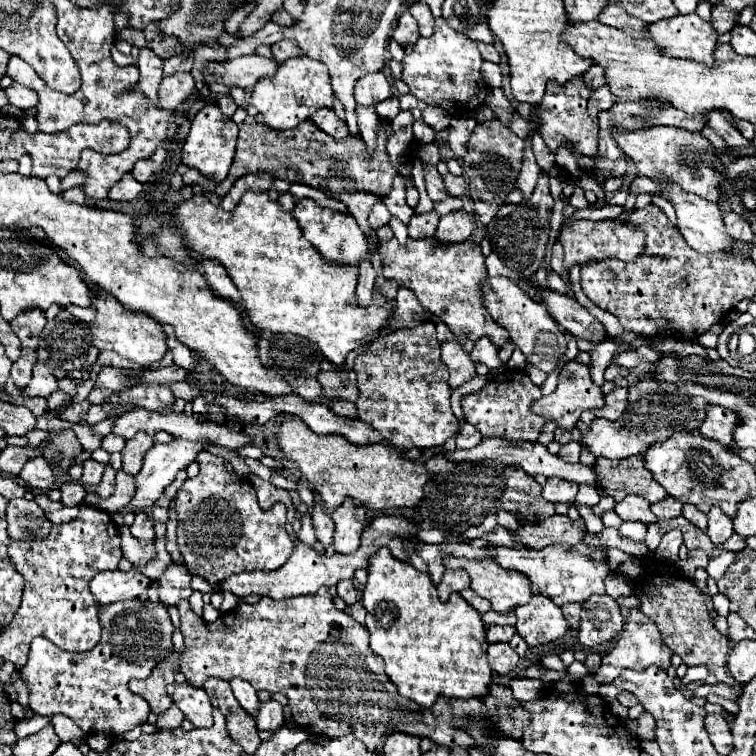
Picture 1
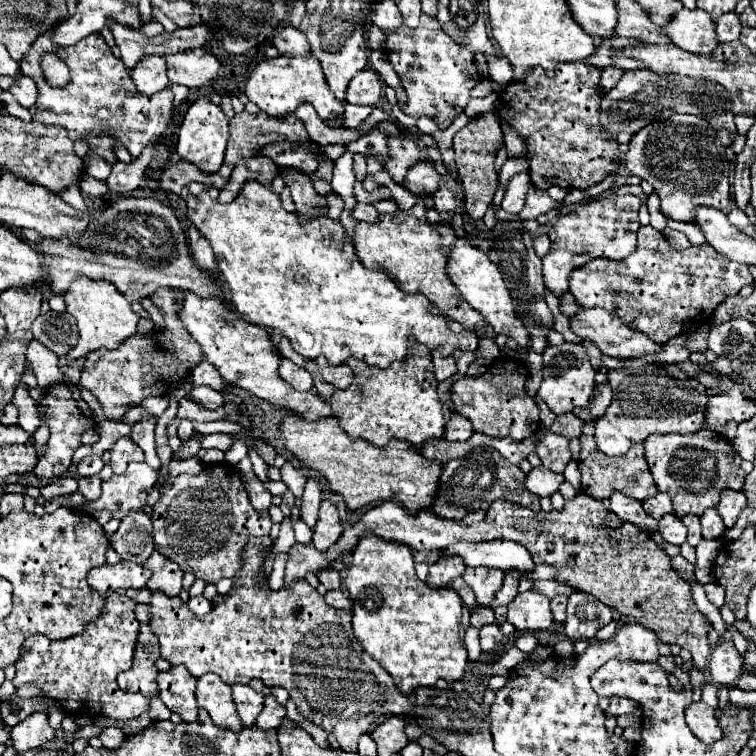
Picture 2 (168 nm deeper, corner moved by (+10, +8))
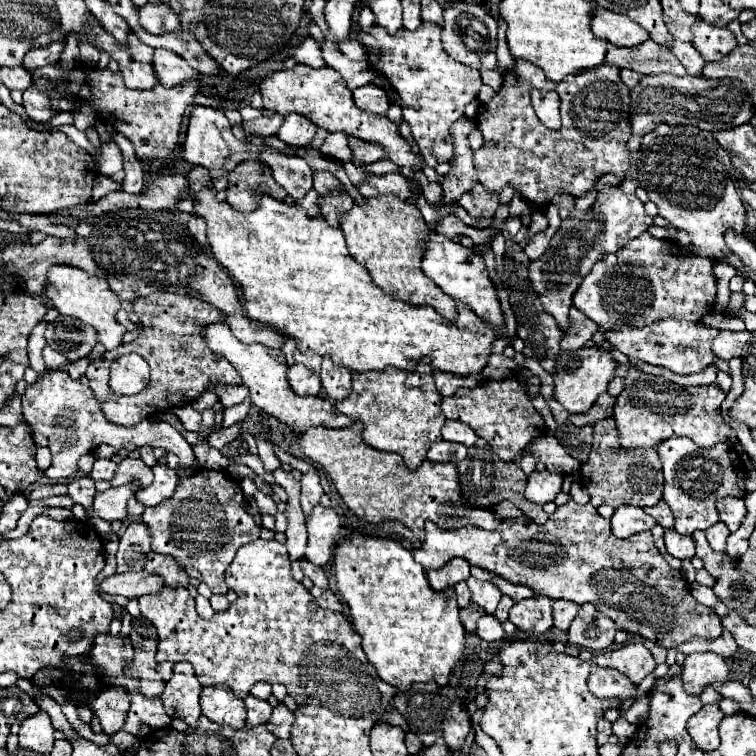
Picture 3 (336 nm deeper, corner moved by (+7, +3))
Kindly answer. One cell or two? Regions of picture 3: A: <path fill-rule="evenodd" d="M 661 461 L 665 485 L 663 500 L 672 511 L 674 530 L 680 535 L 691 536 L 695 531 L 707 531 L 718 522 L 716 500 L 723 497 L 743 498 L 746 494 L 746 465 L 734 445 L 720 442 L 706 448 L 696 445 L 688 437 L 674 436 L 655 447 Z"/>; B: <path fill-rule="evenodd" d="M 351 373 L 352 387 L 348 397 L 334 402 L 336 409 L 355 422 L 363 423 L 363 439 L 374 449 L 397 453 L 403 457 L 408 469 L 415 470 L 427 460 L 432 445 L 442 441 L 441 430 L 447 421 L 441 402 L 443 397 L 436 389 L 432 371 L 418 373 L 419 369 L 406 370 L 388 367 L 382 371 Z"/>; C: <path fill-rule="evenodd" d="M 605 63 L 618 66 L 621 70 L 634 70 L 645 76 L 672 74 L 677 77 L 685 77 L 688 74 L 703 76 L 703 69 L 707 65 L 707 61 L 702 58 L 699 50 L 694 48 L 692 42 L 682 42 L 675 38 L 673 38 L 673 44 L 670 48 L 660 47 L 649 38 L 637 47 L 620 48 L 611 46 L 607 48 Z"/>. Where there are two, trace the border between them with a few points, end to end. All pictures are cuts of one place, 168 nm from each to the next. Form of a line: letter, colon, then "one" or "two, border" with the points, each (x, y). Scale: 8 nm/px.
A: one
B: one
C: two, border (670, 48), (679, 61), (688, 73)

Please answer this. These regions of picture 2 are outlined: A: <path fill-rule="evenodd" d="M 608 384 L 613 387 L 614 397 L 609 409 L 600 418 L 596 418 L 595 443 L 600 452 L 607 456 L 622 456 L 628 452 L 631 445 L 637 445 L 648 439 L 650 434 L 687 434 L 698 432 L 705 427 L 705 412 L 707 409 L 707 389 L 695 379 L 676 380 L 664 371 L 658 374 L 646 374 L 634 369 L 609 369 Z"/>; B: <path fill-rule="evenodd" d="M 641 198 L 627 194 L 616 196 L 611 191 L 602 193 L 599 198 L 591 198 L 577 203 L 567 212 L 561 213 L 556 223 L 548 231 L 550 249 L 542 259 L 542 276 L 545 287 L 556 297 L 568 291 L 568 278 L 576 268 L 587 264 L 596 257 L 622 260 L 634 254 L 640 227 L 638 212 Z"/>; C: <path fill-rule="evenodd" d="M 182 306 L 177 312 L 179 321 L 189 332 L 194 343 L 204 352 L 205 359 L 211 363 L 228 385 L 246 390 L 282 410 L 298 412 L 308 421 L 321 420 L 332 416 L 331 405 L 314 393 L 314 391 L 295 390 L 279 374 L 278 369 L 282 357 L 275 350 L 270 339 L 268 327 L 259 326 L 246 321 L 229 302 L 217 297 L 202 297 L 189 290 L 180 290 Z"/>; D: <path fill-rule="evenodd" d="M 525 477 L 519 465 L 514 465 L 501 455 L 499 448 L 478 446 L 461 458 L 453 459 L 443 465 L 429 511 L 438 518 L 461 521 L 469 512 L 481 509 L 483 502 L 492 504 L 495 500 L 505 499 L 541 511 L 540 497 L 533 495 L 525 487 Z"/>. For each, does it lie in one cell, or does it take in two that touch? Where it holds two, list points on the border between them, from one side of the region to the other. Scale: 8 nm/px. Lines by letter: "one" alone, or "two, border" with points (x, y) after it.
A: one
B: one
C: one
D: one

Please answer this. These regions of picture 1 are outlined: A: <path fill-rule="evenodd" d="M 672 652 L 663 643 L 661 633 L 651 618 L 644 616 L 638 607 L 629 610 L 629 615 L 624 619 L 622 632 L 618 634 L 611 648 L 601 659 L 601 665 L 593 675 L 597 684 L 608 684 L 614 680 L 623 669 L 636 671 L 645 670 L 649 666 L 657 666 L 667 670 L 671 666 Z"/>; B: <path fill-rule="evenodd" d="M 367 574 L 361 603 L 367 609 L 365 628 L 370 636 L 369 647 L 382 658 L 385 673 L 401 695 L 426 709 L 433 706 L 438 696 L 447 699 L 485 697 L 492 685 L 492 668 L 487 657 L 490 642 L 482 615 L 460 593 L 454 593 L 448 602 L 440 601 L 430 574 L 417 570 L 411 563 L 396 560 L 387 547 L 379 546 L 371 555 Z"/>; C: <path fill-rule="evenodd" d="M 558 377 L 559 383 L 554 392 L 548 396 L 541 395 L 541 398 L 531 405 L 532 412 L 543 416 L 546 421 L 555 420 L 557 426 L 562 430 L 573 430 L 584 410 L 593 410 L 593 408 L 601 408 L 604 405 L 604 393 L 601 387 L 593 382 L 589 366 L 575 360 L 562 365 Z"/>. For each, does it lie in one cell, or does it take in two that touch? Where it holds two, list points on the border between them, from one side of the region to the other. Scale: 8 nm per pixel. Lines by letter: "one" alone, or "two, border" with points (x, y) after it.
A: one
B: one
C: one

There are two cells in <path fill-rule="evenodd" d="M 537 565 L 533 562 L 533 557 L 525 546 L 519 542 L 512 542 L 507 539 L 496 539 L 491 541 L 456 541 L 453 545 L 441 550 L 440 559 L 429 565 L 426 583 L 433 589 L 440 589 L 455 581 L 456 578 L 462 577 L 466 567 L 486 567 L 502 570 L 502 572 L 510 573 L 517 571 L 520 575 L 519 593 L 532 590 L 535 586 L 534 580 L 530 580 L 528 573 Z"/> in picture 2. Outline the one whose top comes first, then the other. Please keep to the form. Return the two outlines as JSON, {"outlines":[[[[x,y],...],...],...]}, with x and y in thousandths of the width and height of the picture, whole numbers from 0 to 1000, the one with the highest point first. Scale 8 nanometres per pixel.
{"outlines":[[[[671,713],[649,716],[603,716],[599,721],[583,728],[582,738],[607,735],[616,750],[643,750],[675,758],[684,755],[688,761],[687,784],[704,780],[706,767],[701,767],[698,758],[710,747],[694,722],[687,717]]],[[[607,735],[582,738],[578,743],[567,747],[563,771],[573,779],[582,779],[611,763],[616,754],[616,746]]]]}

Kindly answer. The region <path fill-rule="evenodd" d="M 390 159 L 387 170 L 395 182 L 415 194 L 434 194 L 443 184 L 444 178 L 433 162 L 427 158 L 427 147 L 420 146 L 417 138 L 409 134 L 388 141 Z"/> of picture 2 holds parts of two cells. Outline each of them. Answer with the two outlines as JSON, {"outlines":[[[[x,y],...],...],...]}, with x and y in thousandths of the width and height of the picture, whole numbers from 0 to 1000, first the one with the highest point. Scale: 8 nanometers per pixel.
{"outlines":[[[[541,177],[521,181],[513,187],[516,210],[512,225],[522,241],[532,242],[544,220],[565,209],[565,194],[556,193],[552,183]]],[[[554,213],[538,226],[538,233],[532,241],[536,249],[549,254],[549,257],[574,257],[587,243],[587,235],[573,214]]]]}

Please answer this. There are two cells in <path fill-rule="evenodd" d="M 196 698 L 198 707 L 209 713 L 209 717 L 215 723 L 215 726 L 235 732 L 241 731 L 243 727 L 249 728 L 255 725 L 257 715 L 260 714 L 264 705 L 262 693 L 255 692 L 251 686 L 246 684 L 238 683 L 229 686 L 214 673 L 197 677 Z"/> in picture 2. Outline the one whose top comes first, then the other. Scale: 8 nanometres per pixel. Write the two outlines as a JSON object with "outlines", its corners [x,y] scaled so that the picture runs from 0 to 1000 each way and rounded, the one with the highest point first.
{"outlines":[[[[275,890],[261,896],[259,923],[262,935],[276,943],[284,960],[311,968],[323,962],[316,951],[307,923],[307,913],[287,892]]],[[[308,905],[304,910],[316,951],[319,951],[323,963],[337,959],[340,946],[348,938],[348,918],[337,915],[332,907],[325,905]]]]}

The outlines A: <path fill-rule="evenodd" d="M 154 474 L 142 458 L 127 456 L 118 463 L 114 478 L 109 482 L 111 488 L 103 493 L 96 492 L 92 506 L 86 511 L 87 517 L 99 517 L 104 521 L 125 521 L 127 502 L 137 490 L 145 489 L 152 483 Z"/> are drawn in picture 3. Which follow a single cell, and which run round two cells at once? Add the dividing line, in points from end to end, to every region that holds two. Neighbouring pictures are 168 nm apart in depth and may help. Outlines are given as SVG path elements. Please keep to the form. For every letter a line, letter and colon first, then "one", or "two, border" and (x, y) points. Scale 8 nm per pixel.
A: two, border (111, 488), (133, 481), (138, 483), (138, 488)

